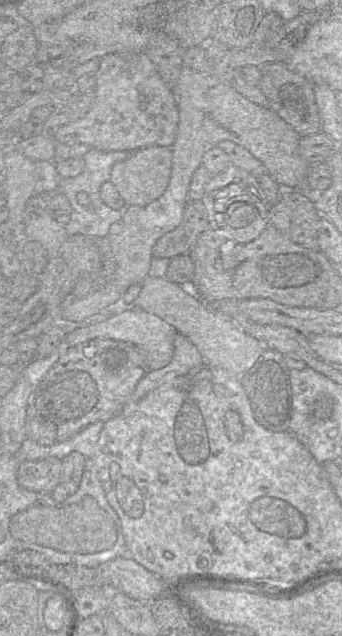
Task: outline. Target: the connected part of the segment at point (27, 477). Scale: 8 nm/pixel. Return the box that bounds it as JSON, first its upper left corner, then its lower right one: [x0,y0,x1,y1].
[17,457,62,493]

